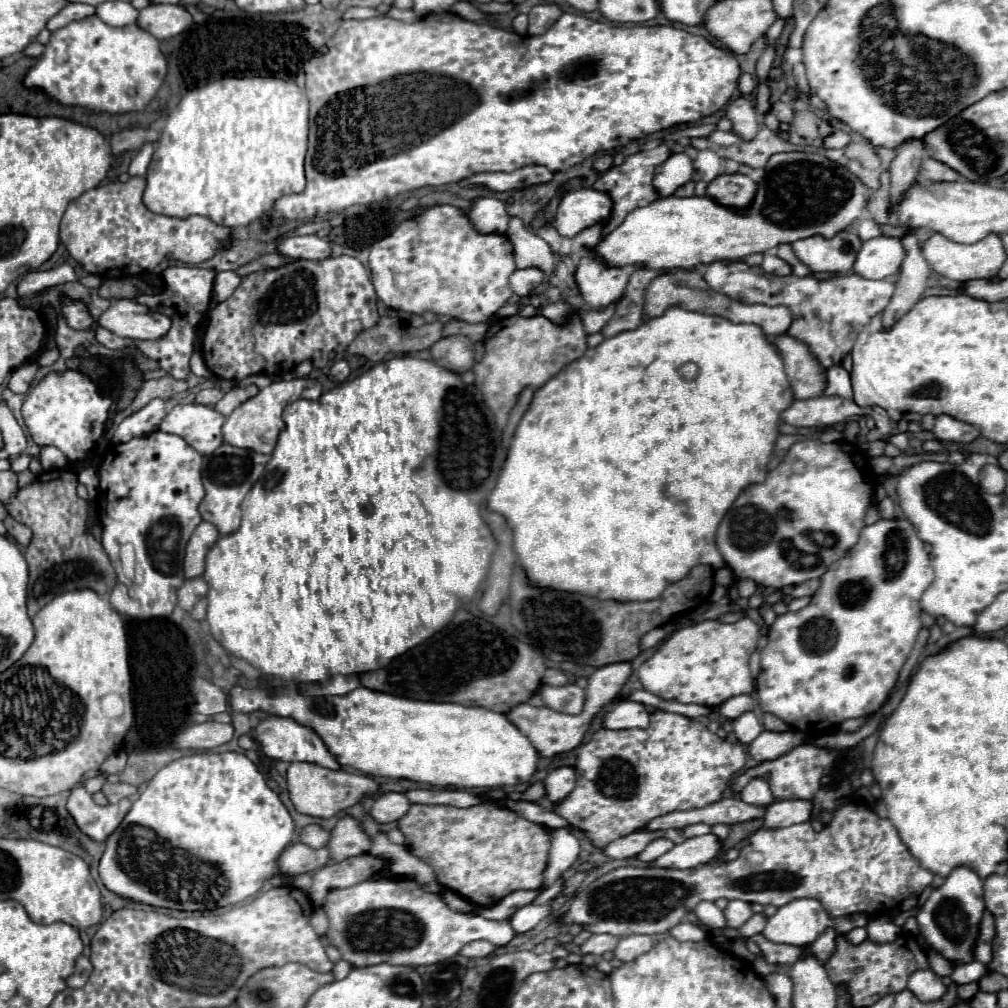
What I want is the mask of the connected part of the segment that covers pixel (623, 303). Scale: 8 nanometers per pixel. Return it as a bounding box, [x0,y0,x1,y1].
[602,268,656,338]

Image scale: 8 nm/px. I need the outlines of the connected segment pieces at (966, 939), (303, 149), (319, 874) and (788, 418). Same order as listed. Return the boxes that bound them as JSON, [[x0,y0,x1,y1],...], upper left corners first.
[[916,866,984,966],[144,68,310,228],[308,852,386,906],[780,396,862,426]]

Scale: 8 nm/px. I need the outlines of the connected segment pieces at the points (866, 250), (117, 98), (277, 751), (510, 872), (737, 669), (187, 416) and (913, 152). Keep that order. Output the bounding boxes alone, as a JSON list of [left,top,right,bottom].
[[854,236,906,280],[24,16,168,114],[250,716,342,770],[398,802,550,908],[638,618,760,706],[160,404,224,454],[890,140,926,202]]

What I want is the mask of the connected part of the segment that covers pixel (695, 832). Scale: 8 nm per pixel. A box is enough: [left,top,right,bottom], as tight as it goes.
[681,823,711,838]

